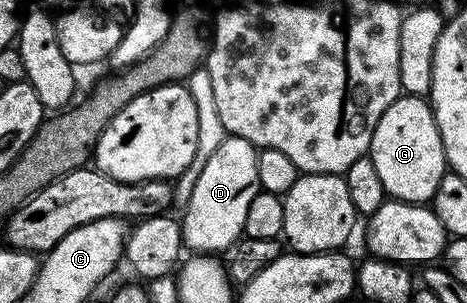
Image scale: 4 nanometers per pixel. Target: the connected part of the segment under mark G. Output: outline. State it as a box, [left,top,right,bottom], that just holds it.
[368,96,448,204]

